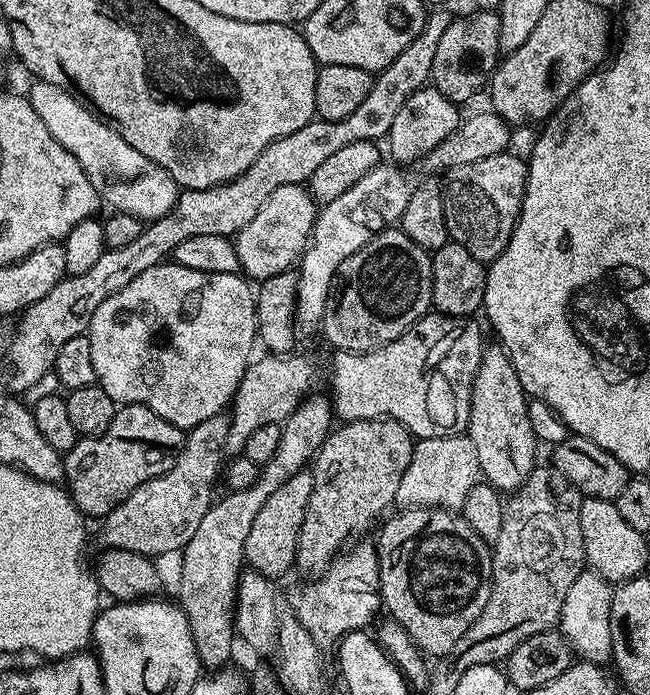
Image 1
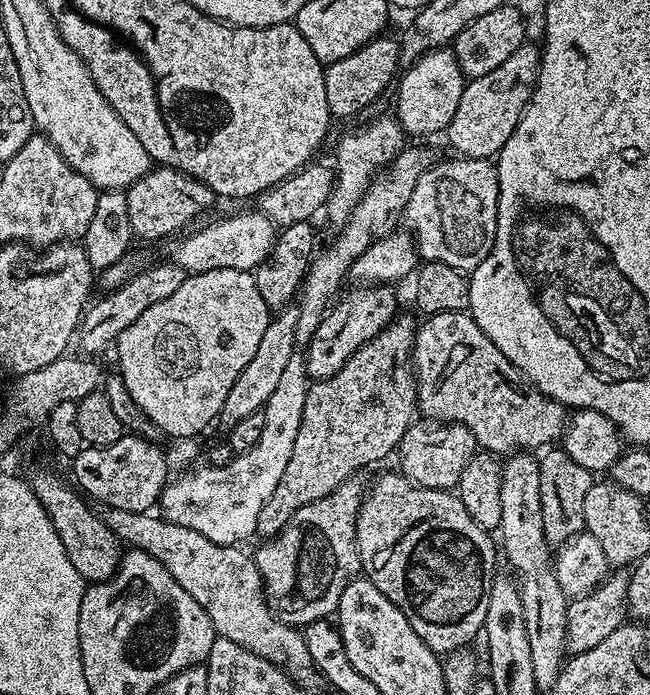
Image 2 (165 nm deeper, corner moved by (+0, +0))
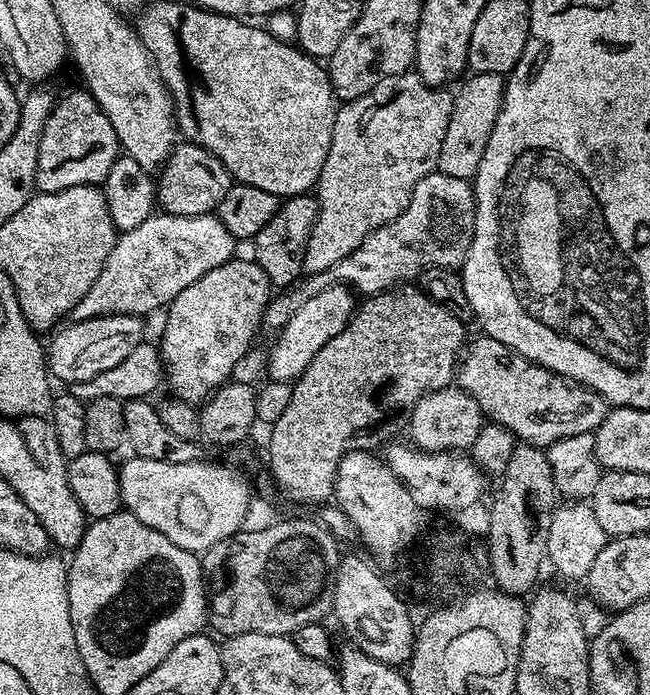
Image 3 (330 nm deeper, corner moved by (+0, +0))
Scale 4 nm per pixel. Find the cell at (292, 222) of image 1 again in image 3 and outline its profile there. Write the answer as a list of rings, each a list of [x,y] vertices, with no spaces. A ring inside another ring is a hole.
[[[166,211],[153,214],[142,222],[142,226],[134,226],[134,230],[122,232],[117,235],[114,250],[110,250],[110,258],[106,258],[106,266],[102,266],[102,274],[94,278],[94,286],[86,292],[82,302],[78,302],[70,313],[73,321],[89,320],[99,316],[117,316],[130,314],[141,318],[147,317],[147,312],[156,312],[167,309],[190,282],[198,282],[202,274],[210,274],[218,266],[237,255],[238,241],[235,236],[226,230],[219,215],[207,216],[175,216]]]

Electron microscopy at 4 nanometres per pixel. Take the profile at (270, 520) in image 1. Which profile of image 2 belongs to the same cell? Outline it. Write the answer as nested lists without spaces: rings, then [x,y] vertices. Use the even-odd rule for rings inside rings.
[[[404,314],[397,315],[377,336],[370,338],[370,342],[363,344],[346,361],[342,370],[338,370],[338,374],[315,381],[309,387],[306,406],[302,406],[302,426],[298,426],[298,438],[294,438],[294,454],[290,454],[290,462],[282,474],[282,482],[278,482],[278,490],[270,494],[270,498],[262,506],[262,514],[258,514],[258,526],[255,531],[257,537],[276,536],[286,526],[286,522],[294,518],[299,508],[318,498],[326,498],[326,494],[342,486],[359,468],[364,468],[367,464],[376,464],[399,449],[406,430],[414,423],[414,417],[418,412],[414,371],[417,327],[417,321],[412,321]]]

